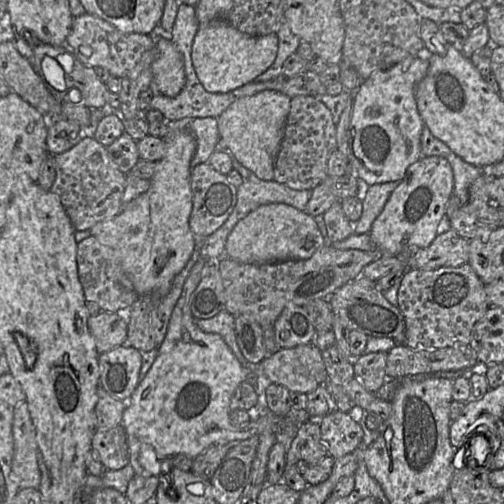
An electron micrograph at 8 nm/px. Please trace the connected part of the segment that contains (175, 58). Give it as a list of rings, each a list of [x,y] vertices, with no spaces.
[[[165,37],[155,40],[156,56],[152,63],[150,89],[167,97],[177,96],[185,85],[185,71],[182,56]]]

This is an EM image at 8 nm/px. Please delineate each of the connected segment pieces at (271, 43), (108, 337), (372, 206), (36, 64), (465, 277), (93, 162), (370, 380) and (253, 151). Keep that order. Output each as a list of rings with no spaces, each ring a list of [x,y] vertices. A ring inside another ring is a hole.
[[[225,21],[199,23],[194,37],[191,58],[197,77],[206,91],[225,93],[252,82],[274,62],[278,51],[278,36],[249,36]]]
[[[100,312],[97,315],[89,315],[87,321],[89,332],[99,354],[125,343],[127,323],[124,320],[124,314]]]
[[[399,181],[379,183],[367,188],[362,199],[362,214],[353,224],[353,233],[369,233],[374,220],[382,212],[391,193],[399,183]]]
[[[49,44],[34,45],[31,66],[40,74],[46,88],[59,101],[68,100],[69,89],[75,88],[80,93],[80,100],[75,104],[83,104],[90,108],[101,108],[105,102],[106,84],[95,73],[94,68],[88,67],[79,61],[73,49],[66,46],[53,46]],[[49,55],[62,64],[66,89],[60,92],[50,84],[44,76],[42,60]]]
[[[468,263],[434,270],[408,269],[397,292],[397,306],[405,320],[404,344],[416,350],[469,344],[474,326],[489,306],[484,286]]]
[[[85,136],[69,150],[54,155],[53,161],[55,179],[50,191],[59,196],[75,231],[89,230],[120,212],[126,174],[115,166],[106,147],[93,136]]]
[[[386,352],[364,353],[353,358],[354,377],[370,392],[375,393],[386,380]]]
[[[263,90],[239,98],[216,118],[219,136],[225,142],[226,150],[261,180],[273,180],[290,102],[291,98],[279,91]]]

